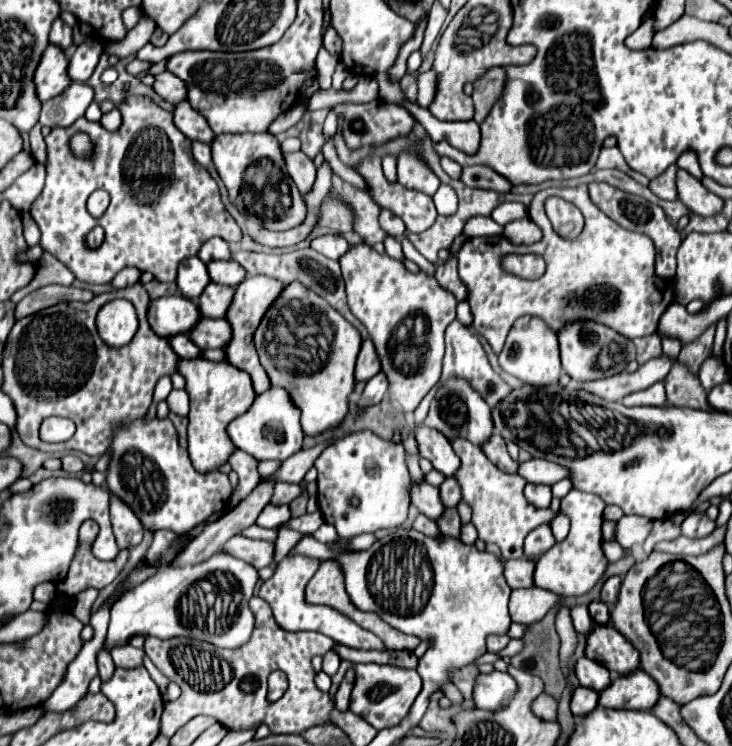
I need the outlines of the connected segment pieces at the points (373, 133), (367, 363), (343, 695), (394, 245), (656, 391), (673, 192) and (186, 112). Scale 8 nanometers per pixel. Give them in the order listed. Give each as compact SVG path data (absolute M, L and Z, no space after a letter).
M380 98L370 104L338 104L338 106L334 106L334 112L336 112L336 116L344 118L342 136L348 144L348 148L358 148L364 144L380 144L380 142L396 138L400 134L408 134L414 126L414 118L410 116L408 110L404 110L402 106L390 104L390 102L382 102Z
M364 340L358 360L356 360L354 378L356 378L356 382L368 382L378 372L380 372L380 366L378 366L378 354L374 350L374 344L372 344L372 340Z
M348 670L338 686L338 692L334 696L334 706L338 710L348 710L348 702L350 702L350 690L352 690L352 684L354 684L354 672Z
M386 236L384 238L384 246L386 246L386 252L396 258L396 260L404 260L404 254L402 254L402 246L400 246L400 240L398 238L390 238Z
M656 382L654 386L634 392L622 400L624 406L664 406L666 404L666 392L664 384Z
M672 164L664 174L660 174L658 178L654 178L650 182L650 190L660 196L662 200L673 201L677 199L676 174L678 166Z
M186 100L174 106L174 126L190 140L202 140L206 144L214 140L206 118L202 118Z

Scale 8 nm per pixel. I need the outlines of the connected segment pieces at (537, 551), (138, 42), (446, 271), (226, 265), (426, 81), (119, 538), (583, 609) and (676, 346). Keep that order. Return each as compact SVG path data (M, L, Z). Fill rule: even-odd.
M542 524L538 528L534 528L526 540L524 540L524 556L526 558L540 558L548 548L554 546L554 536L552 536L552 530L550 530L550 524Z
M140 10L140 20L138 20L138 24L128 32L128 36L124 38L124 42L116 42L116 44L104 48L104 52L106 52L108 56L118 56L118 58L132 56L132 54L136 54L144 44L148 44L154 28L156 28L154 20L150 20L150 16L146 16L146 12Z
M458 236L452 246L450 246L450 258L446 262L440 262L436 266L436 272L434 272L434 278L438 280L438 284L442 288L446 288L448 292L452 292L456 296L458 302L462 300L468 300L468 290L466 286L462 284L460 276L458 276L458 270L456 270L456 254L460 250L460 246L466 242L466 236Z
M212 260L210 264L206 264L206 268L208 268L208 276L212 278L212 282L224 284L230 288L236 288L246 276L244 268L234 260Z
M432 70L418 74L418 95L416 102L420 106L427 108L431 104L436 93L437 82L438 75L436 72L432 72Z
M112 496L112 504L110 504L110 522L118 548L130 550L140 544L144 528L136 518L136 514L126 504L122 504L122 500L118 500L116 496Z
M584 604L574 606L574 608L570 610L570 618L572 618L572 624L574 624L576 632L580 632L580 634L590 632L590 628L594 626L594 622L592 622L590 616L588 616L588 606L584 606Z
M660 336L662 340L662 350L666 356L672 356L672 358L678 358L678 352L682 348L682 342L678 338L670 338L670 336Z

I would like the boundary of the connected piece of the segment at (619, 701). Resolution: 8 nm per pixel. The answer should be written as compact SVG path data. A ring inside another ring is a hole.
M638 668L638 672L630 672L630 676L612 678L610 688L598 692L598 706L622 710L650 710L658 698L658 684Z

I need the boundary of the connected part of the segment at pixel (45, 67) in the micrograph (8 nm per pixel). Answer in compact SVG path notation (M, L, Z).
M48 46L42 54L42 60L34 72L34 84L38 92L38 100L50 100L62 92L62 88L70 86L68 78L68 58L60 48Z

